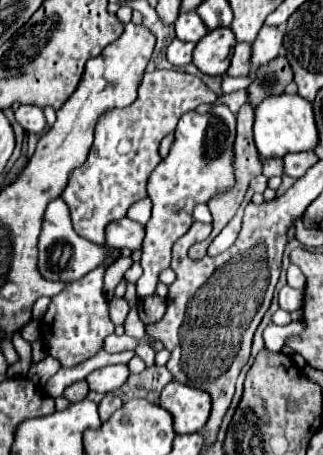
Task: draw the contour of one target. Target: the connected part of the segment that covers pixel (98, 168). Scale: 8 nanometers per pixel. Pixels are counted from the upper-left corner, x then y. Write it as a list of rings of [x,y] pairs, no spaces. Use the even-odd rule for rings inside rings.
[[[181,71],[145,73],[135,103],[129,105],[129,109],[115,109],[101,117],[87,161],[71,173],[69,185],[61,193],[71,209],[73,229],[99,247],[111,249],[105,241],[105,227],[111,221],[125,217],[135,201],[147,197],[147,179],[161,163],[161,139],[175,131],[175,125],[185,111],[215,101],[217,95],[195,75]]]

